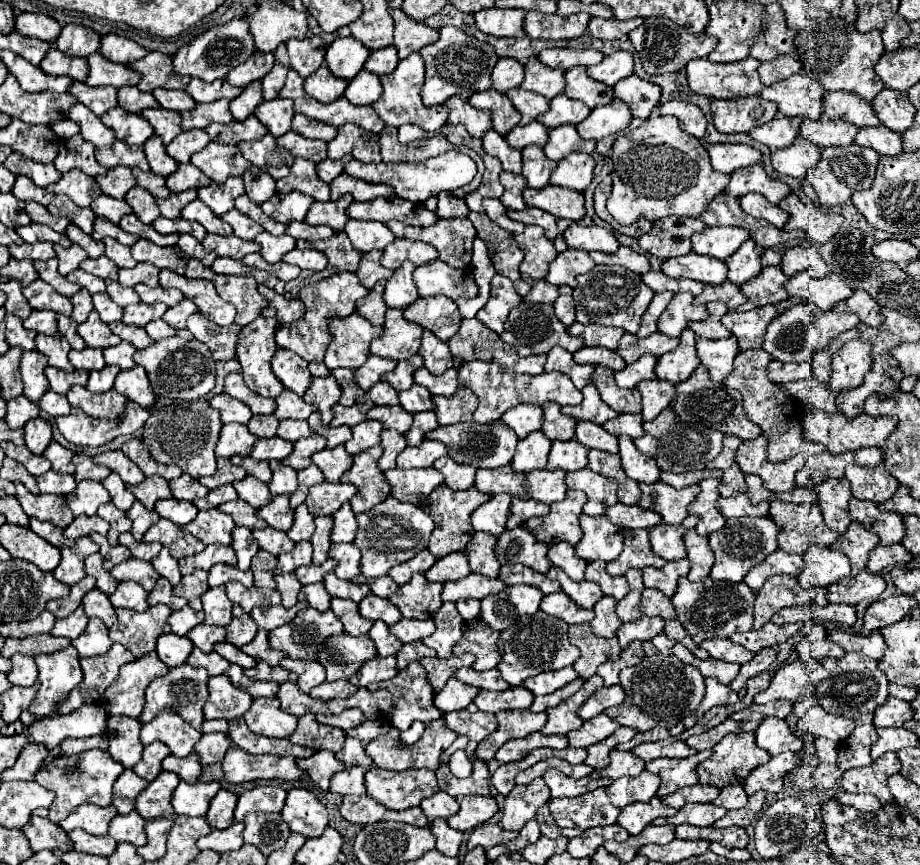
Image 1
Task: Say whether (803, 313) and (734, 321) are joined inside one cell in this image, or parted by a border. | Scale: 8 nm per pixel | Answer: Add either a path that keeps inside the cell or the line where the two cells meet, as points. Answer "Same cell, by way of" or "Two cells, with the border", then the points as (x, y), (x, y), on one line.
Two cells, with the border (761, 349), (770, 322), (775, 320), (780, 314), (783, 314), (788, 308), (805, 301)

